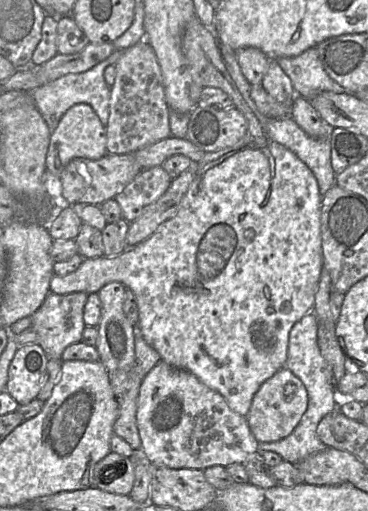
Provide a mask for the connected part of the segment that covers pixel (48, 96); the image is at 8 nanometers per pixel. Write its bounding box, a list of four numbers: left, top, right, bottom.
[30,50,122,133]

